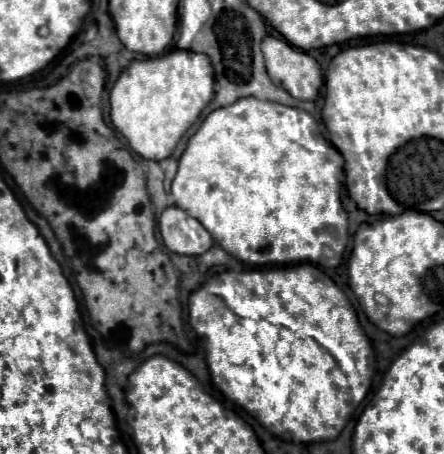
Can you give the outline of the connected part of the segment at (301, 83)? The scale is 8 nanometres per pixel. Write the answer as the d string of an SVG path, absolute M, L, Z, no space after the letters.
M267 36L263 40L267 72L275 84L285 88L297 100L315 100L323 86L317 60L285 40Z

